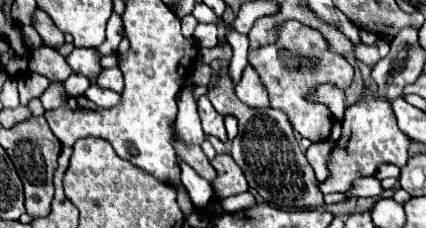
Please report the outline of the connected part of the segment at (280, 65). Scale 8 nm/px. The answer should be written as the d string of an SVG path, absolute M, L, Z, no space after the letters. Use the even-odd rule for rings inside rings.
M283 21L277 29L275 43L249 51L249 63L263 79L263 85L269 91L271 107L285 111L293 129L301 137L313 143L329 139L335 121L331 111L325 105L305 101L305 93L309 93L309 89L317 85L317 81L329 81L337 87L349 87L353 81L353 67L341 55L327 49L327 41L319 31L305 27L299 21Z

